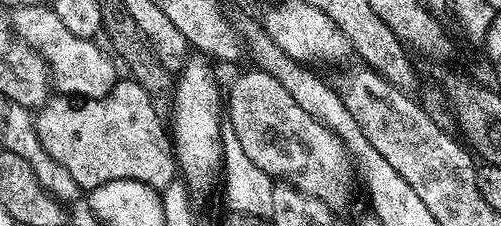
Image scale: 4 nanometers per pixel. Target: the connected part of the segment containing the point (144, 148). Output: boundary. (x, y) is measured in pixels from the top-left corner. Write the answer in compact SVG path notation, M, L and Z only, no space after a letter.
M119 80L114 89L103 97L75 99L70 95L54 95L54 98L48 101L37 110L39 113L36 132L39 141L48 155L68 169L82 191L122 179L148 183L154 189L162 191L171 184L174 173L176 177L176 158L171 134L167 126L166 129L162 126L162 117L154 106L157 105L155 98L151 97L144 87L140 87L138 81Z

